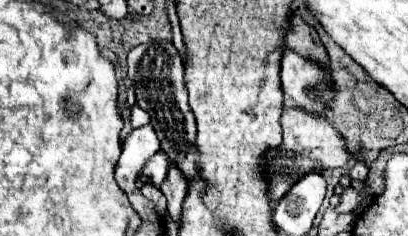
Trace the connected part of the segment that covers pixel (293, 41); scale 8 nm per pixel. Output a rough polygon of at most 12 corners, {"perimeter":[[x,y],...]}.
{"perimeter":[[299,18],[285,32],[285,48],[329,68],[315,28]]}

